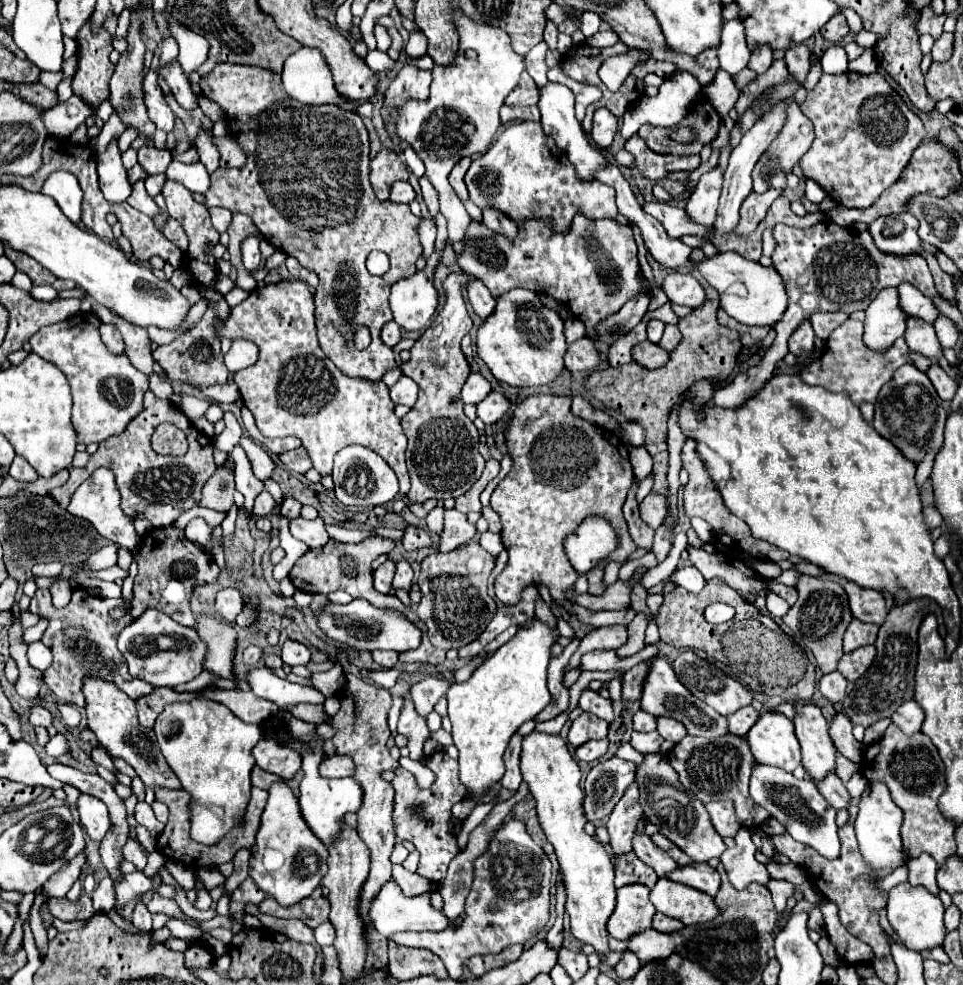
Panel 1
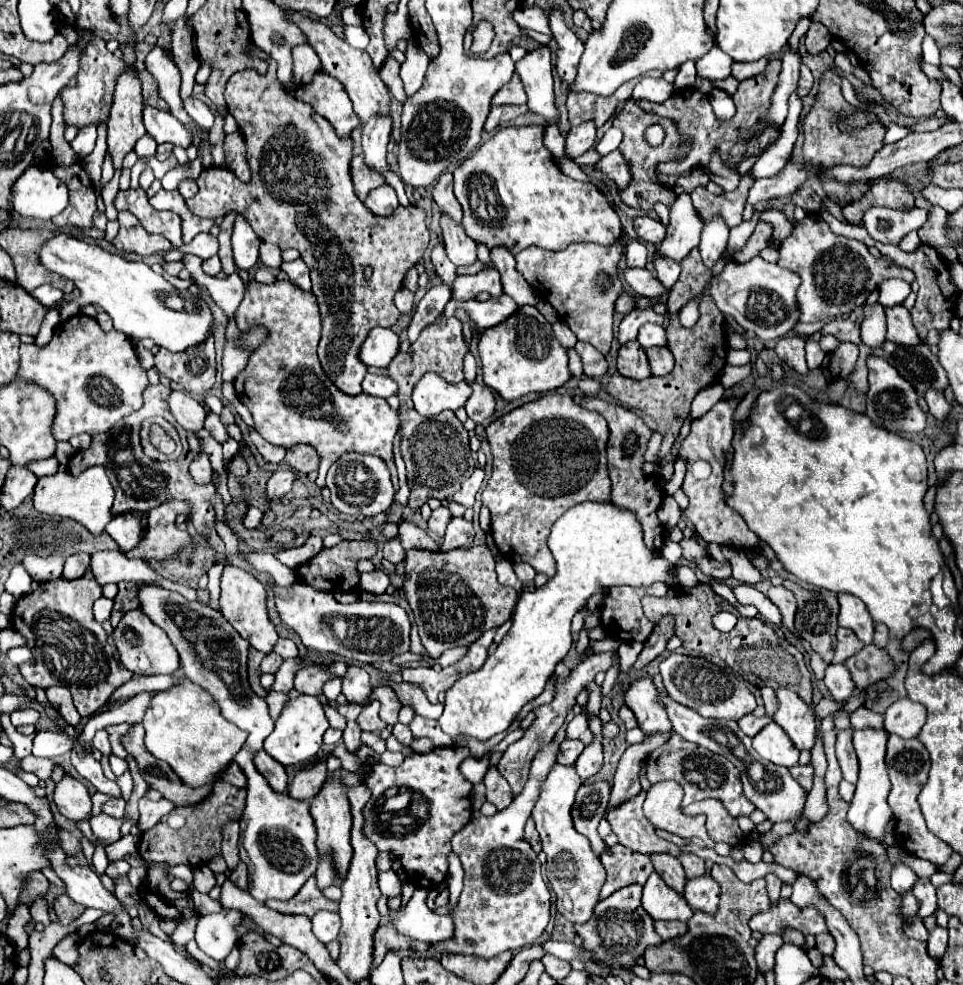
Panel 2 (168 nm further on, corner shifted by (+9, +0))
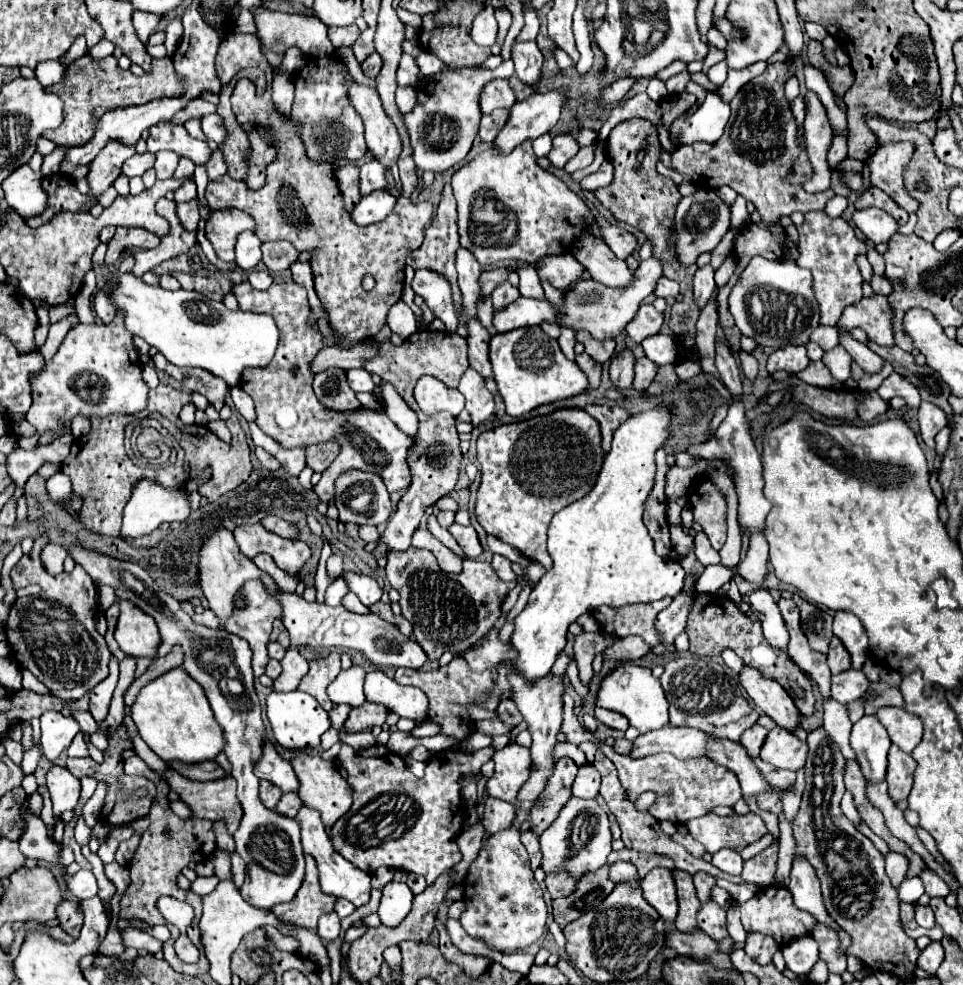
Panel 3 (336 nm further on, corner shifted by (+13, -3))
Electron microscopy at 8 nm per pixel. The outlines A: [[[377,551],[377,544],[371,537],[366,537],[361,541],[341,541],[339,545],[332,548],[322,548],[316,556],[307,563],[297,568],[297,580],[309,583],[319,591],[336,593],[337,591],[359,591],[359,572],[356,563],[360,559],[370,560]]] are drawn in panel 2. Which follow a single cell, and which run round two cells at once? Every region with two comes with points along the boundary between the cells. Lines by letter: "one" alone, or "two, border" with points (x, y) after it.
A: one

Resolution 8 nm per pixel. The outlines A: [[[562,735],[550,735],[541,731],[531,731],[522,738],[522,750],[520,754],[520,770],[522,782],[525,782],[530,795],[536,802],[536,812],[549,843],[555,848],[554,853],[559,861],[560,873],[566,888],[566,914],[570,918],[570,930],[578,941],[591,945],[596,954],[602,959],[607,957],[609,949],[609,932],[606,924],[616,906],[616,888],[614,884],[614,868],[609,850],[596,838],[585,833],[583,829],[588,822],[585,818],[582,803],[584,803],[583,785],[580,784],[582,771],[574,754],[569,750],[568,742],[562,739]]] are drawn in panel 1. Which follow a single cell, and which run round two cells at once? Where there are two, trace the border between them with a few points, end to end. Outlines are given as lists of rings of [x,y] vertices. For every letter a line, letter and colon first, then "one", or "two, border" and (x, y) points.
A: one

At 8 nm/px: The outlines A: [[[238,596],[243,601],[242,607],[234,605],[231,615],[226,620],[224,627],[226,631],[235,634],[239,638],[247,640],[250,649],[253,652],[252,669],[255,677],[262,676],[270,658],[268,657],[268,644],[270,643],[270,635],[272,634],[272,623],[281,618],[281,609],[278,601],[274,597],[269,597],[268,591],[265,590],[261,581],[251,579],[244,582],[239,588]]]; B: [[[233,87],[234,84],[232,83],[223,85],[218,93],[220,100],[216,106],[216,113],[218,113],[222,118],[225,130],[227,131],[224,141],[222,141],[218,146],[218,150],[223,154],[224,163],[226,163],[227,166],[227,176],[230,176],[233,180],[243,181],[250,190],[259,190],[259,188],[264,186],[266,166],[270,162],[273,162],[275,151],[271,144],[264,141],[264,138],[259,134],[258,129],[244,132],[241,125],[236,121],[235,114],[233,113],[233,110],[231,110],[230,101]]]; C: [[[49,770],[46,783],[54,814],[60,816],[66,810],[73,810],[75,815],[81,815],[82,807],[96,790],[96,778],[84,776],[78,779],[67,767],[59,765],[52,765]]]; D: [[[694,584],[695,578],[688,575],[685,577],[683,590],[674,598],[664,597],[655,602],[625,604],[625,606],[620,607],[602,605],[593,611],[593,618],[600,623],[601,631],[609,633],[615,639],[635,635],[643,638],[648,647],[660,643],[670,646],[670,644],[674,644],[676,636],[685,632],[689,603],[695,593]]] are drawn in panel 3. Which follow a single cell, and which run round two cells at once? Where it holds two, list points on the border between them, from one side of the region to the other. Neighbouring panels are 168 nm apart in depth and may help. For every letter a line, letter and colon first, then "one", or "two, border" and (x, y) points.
A: one
B: two, border (246, 132), (248, 153), (246, 155), (246, 175), (243, 180)
C: two, border (79, 779), (80, 796), (73, 810)
D: two, border (673, 598), (655, 616), (652, 623), (661, 642)

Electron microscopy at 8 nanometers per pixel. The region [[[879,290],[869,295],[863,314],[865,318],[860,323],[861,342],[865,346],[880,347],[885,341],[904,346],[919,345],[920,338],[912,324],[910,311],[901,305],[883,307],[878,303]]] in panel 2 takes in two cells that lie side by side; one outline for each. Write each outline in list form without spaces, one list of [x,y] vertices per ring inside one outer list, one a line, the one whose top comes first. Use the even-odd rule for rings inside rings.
[[[874,290],[869,295],[865,306],[863,306],[863,314],[865,318],[860,323],[861,342],[865,346],[880,347],[885,343],[886,336],[886,318],[883,305],[878,303],[879,290]]]
[[[902,304],[886,307],[884,314],[887,327],[885,341],[904,346],[919,345],[921,343],[916,328],[912,324],[910,311],[905,309]]]

